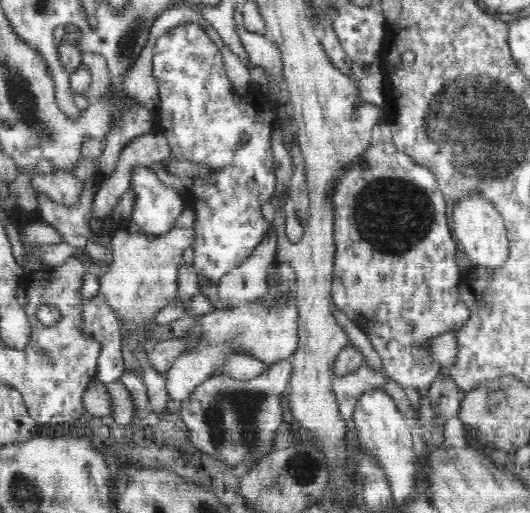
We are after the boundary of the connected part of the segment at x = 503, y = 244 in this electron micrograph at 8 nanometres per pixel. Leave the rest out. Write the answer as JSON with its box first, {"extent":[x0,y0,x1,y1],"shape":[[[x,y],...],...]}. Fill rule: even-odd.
{"extent":[451,193,511,271],"shape":[[[469,193],[454,204],[451,218],[453,218],[453,234],[459,245],[462,245],[465,255],[471,259],[472,265],[496,271],[505,264],[511,253],[506,226],[501,213],[487,197],[481,197],[479,193]]]}

